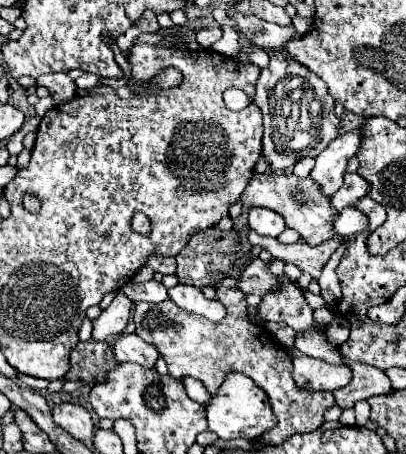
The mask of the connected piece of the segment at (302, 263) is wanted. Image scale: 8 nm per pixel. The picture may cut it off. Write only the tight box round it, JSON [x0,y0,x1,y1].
[246,229,342,279]

